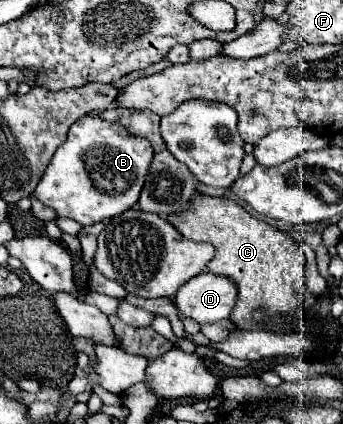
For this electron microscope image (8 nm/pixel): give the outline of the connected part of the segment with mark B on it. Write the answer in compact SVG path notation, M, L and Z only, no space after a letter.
M84 116L70 128L68 140L54 152L46 172L42 174L42 178L36 184L32 194L44 206L54 208L58 216L72 218L80 224L104 222L108 218L122 214L124 210L132 208L138 202L140 190L144 186L144 178L146 178L150 162L152 162L152 154L154 154L154 150L146 138L132 136L120 124L114 124L114 122L108 122L102 118L94 118L94 116Z

